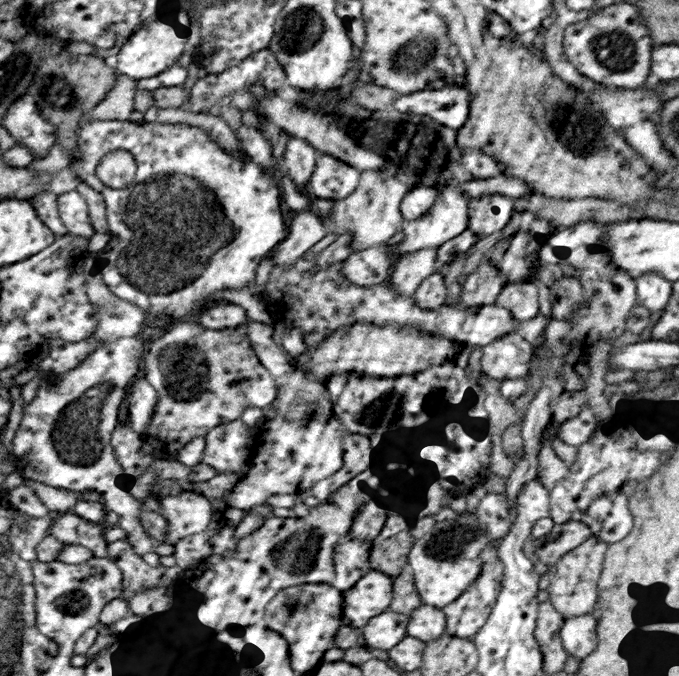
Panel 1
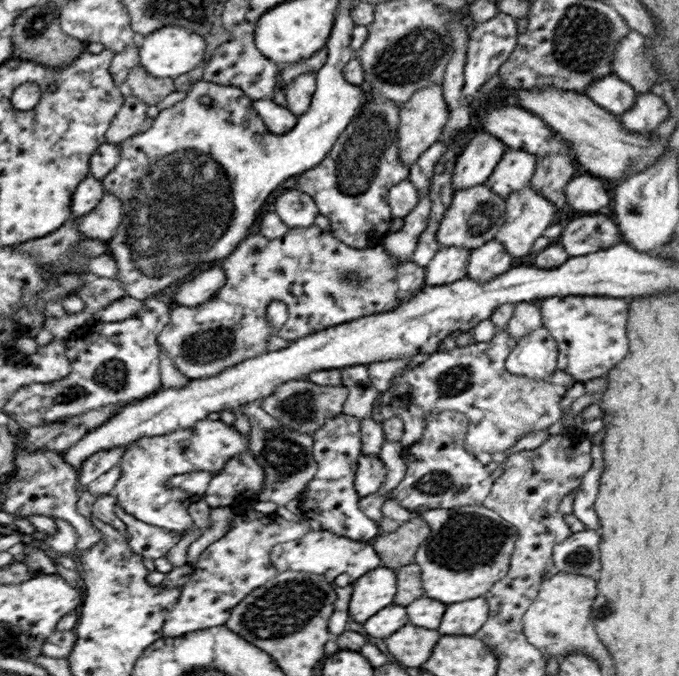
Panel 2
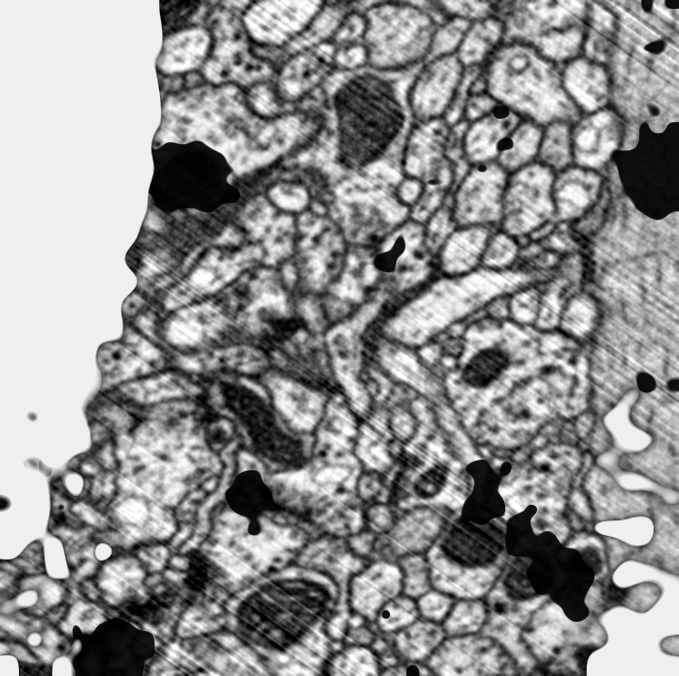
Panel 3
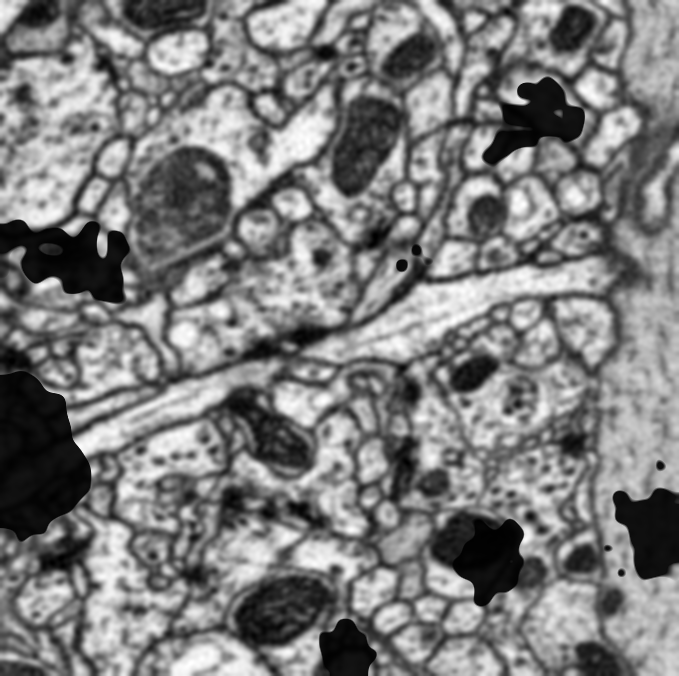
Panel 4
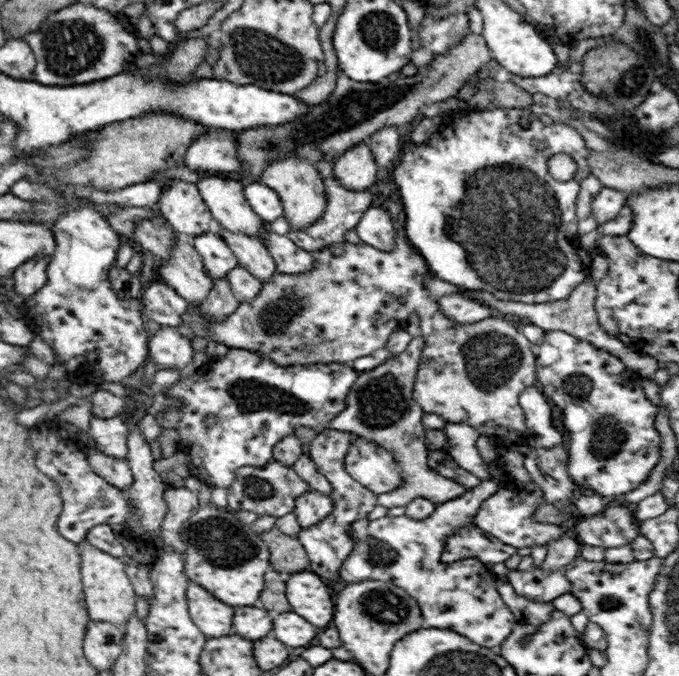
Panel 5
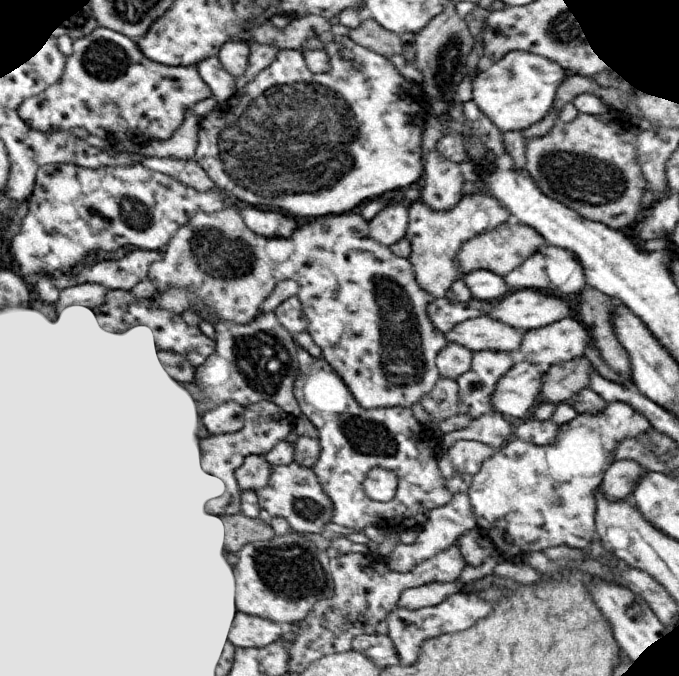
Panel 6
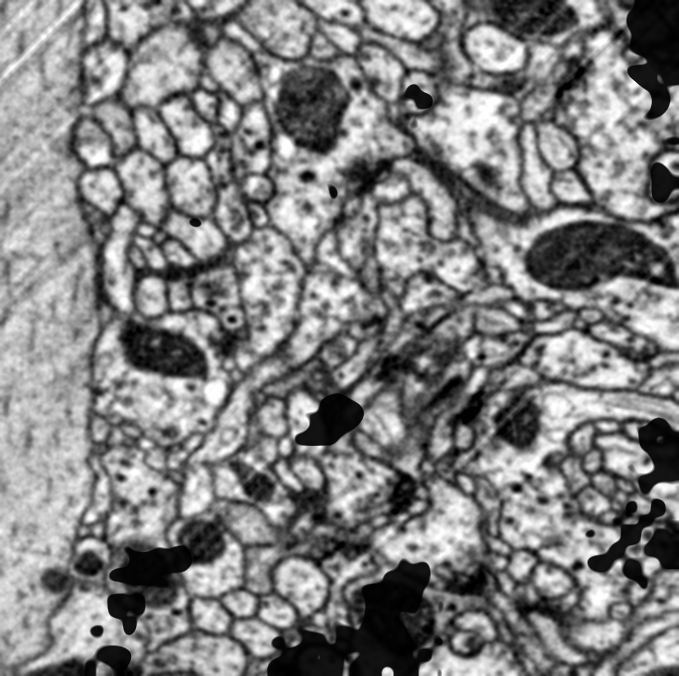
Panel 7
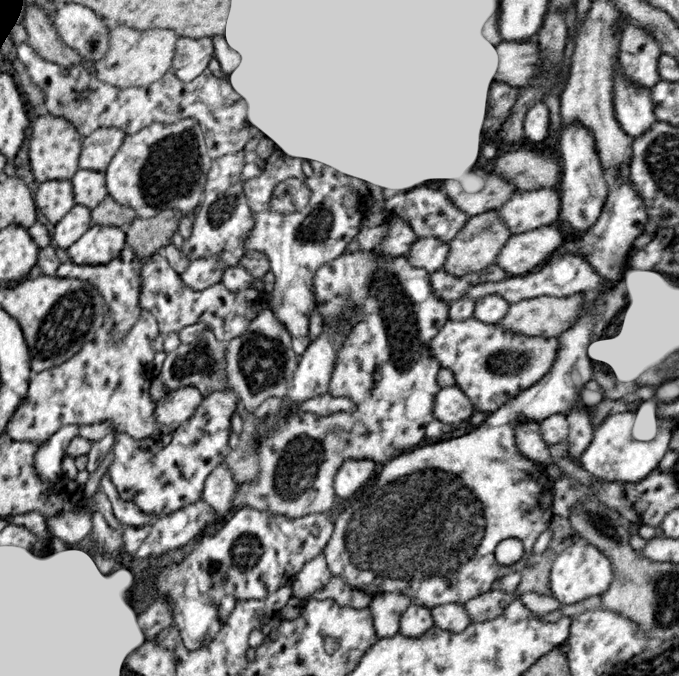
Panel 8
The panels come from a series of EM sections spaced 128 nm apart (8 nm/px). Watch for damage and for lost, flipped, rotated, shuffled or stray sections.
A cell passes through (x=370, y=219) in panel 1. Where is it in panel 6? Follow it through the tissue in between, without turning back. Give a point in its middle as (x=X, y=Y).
(x=500, y=251)

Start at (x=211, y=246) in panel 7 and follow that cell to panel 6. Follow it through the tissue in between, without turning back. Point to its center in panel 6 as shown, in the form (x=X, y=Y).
(x=455, y=361)

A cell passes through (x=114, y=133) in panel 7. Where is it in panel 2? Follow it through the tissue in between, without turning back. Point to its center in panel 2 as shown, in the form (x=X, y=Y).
(x=552, y=172)

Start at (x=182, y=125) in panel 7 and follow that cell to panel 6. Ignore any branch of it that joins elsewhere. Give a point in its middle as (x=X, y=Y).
(x=526, y=310)

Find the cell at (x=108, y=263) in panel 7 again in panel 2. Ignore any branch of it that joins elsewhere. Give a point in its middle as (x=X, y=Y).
(x=536, y=355)

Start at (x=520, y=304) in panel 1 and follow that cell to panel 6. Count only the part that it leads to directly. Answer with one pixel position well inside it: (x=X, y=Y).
(x=494, y=430)

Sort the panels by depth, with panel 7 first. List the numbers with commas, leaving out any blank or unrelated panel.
7, 3, 4, 2, 8, 6, 5, 1

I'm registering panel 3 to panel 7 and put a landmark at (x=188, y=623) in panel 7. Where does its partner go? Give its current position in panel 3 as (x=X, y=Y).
(x=490, y=623)

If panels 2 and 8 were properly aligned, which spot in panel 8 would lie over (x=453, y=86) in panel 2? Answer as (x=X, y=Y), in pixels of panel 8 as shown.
(x=612, y=287)

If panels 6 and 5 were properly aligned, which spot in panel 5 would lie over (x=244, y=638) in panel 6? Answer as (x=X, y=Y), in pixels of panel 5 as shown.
(x=209, y=624)

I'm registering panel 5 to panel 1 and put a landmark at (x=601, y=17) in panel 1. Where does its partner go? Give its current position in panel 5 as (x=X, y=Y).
(x=77, y=17)

